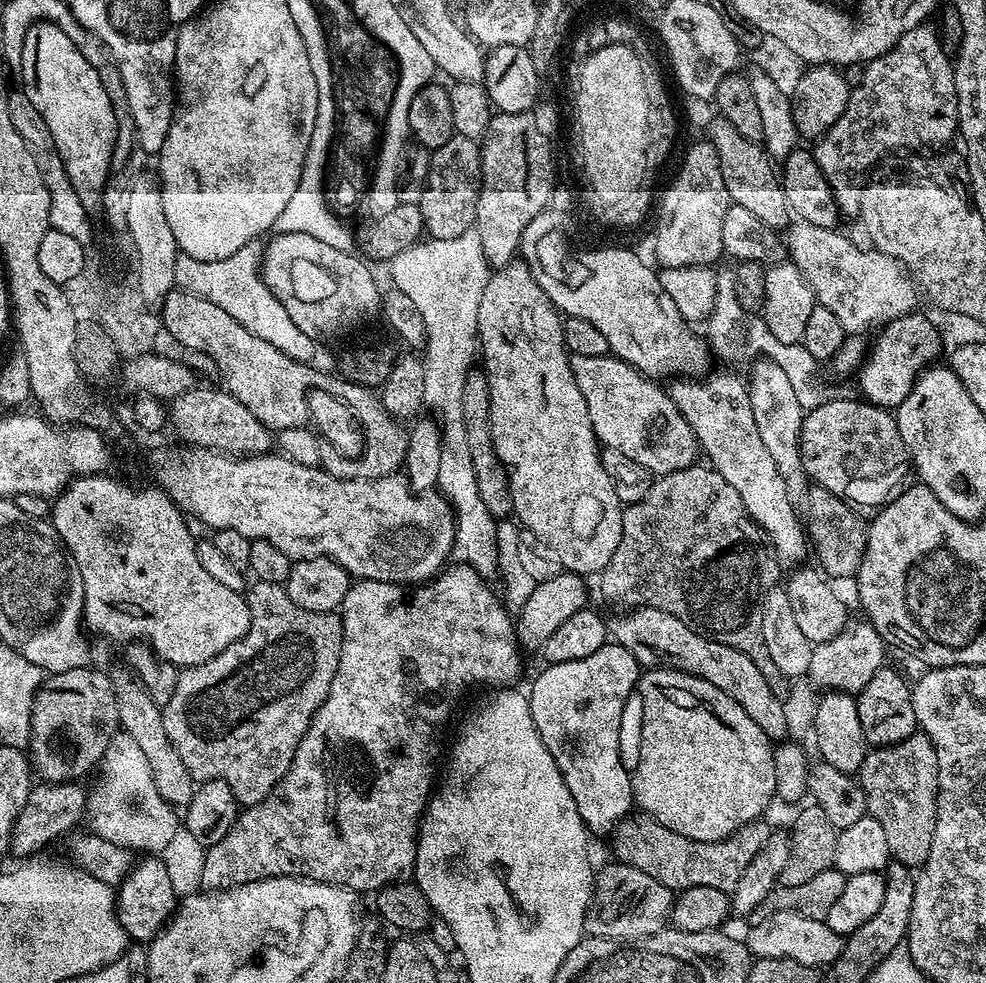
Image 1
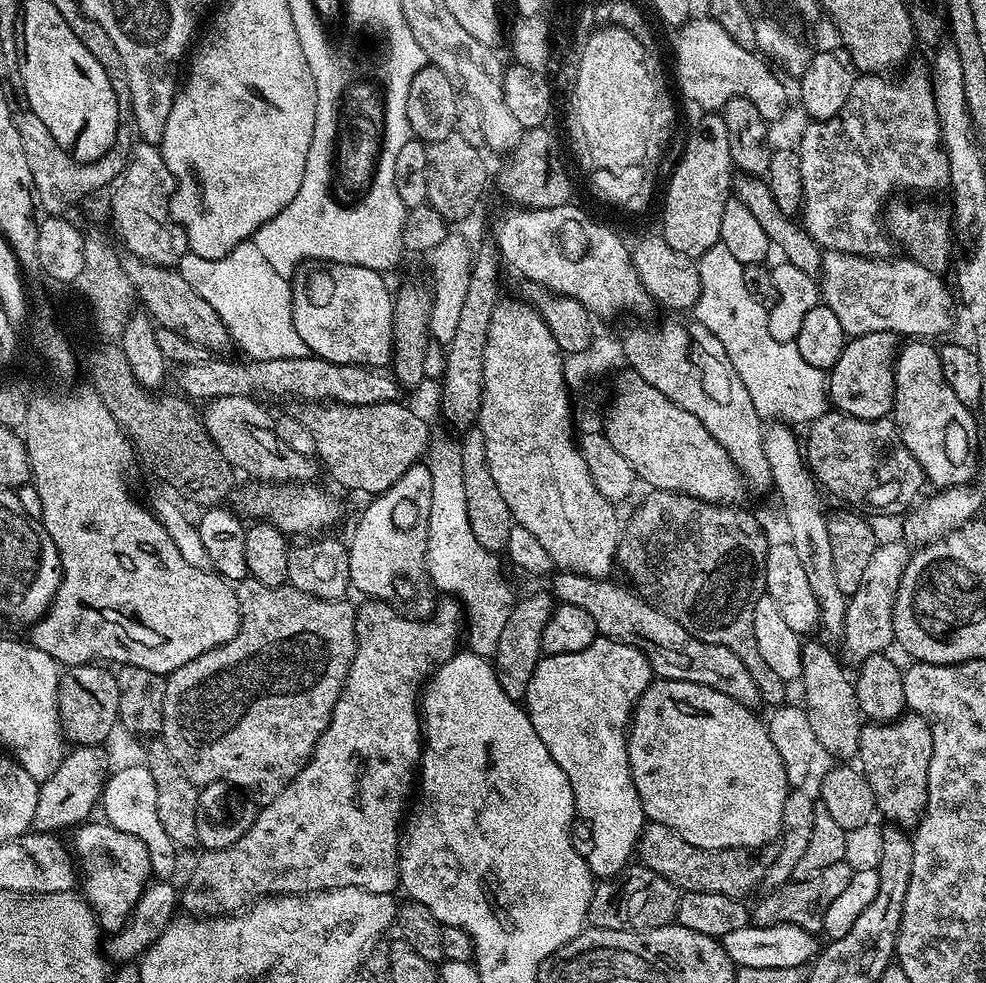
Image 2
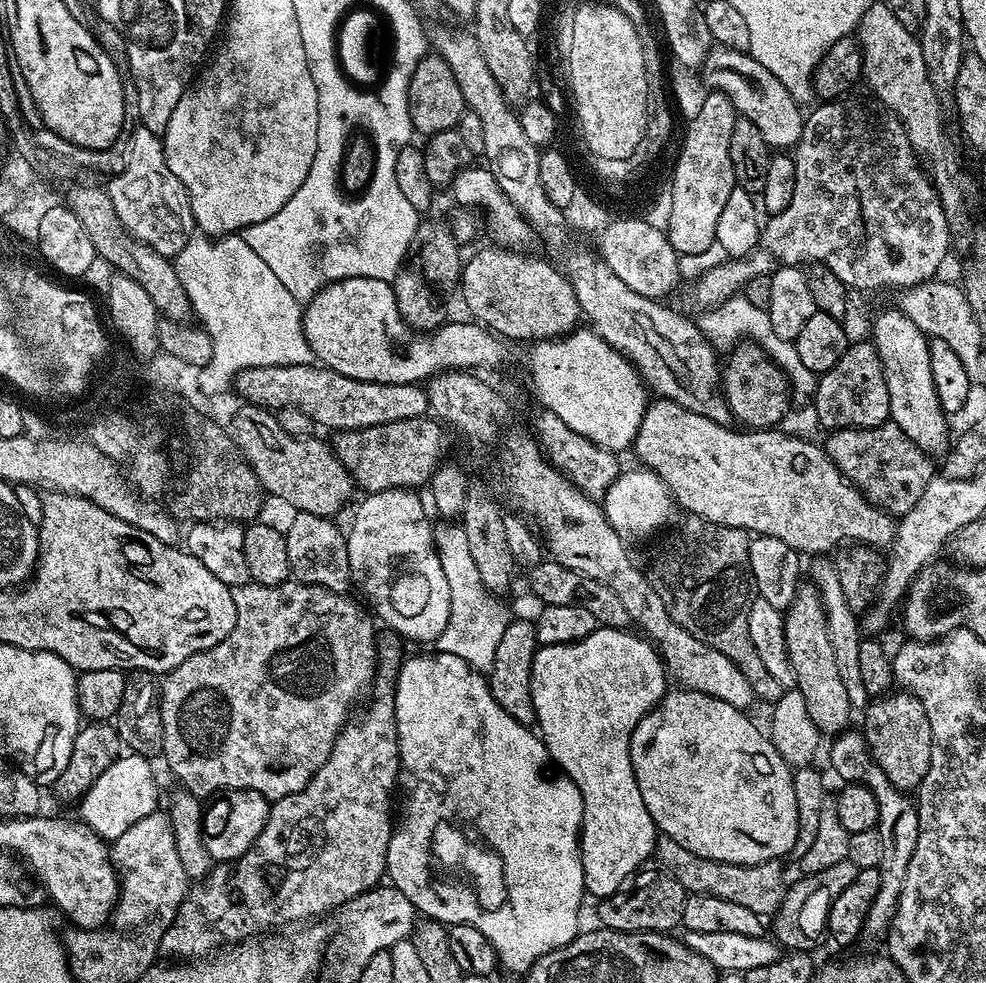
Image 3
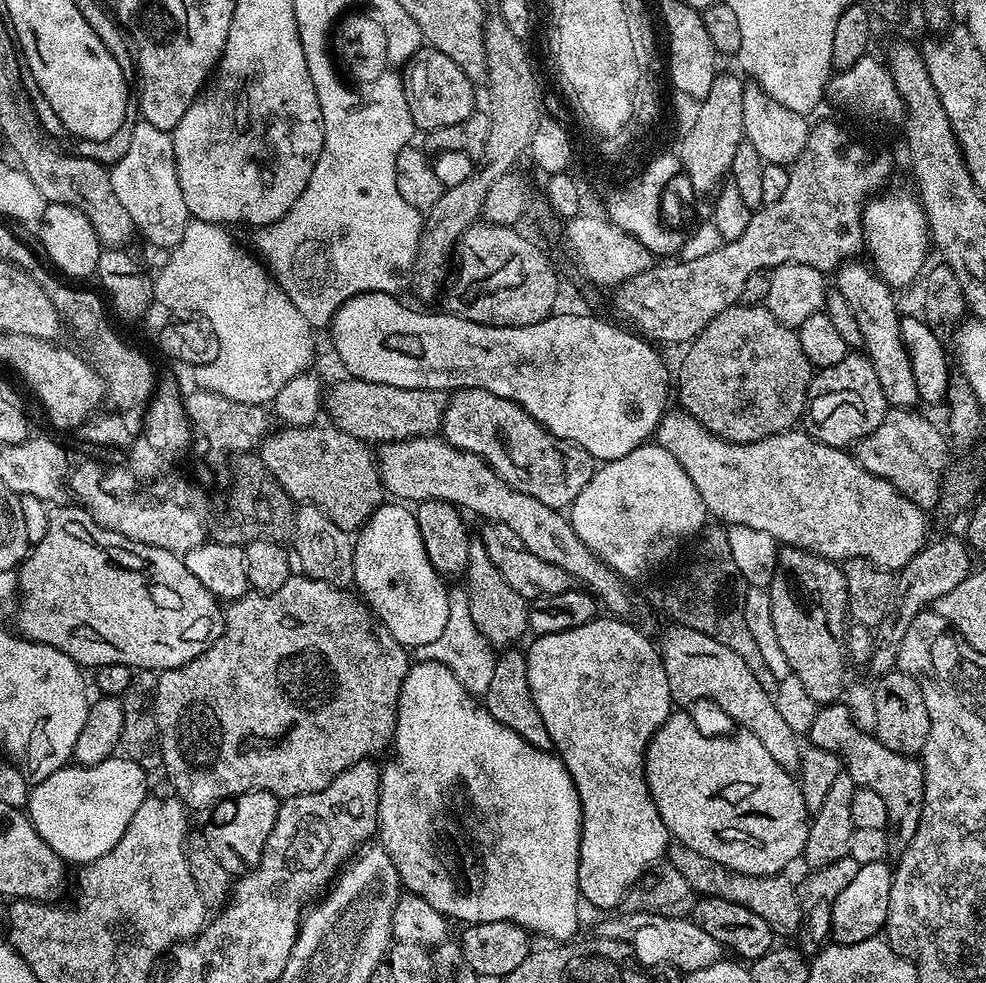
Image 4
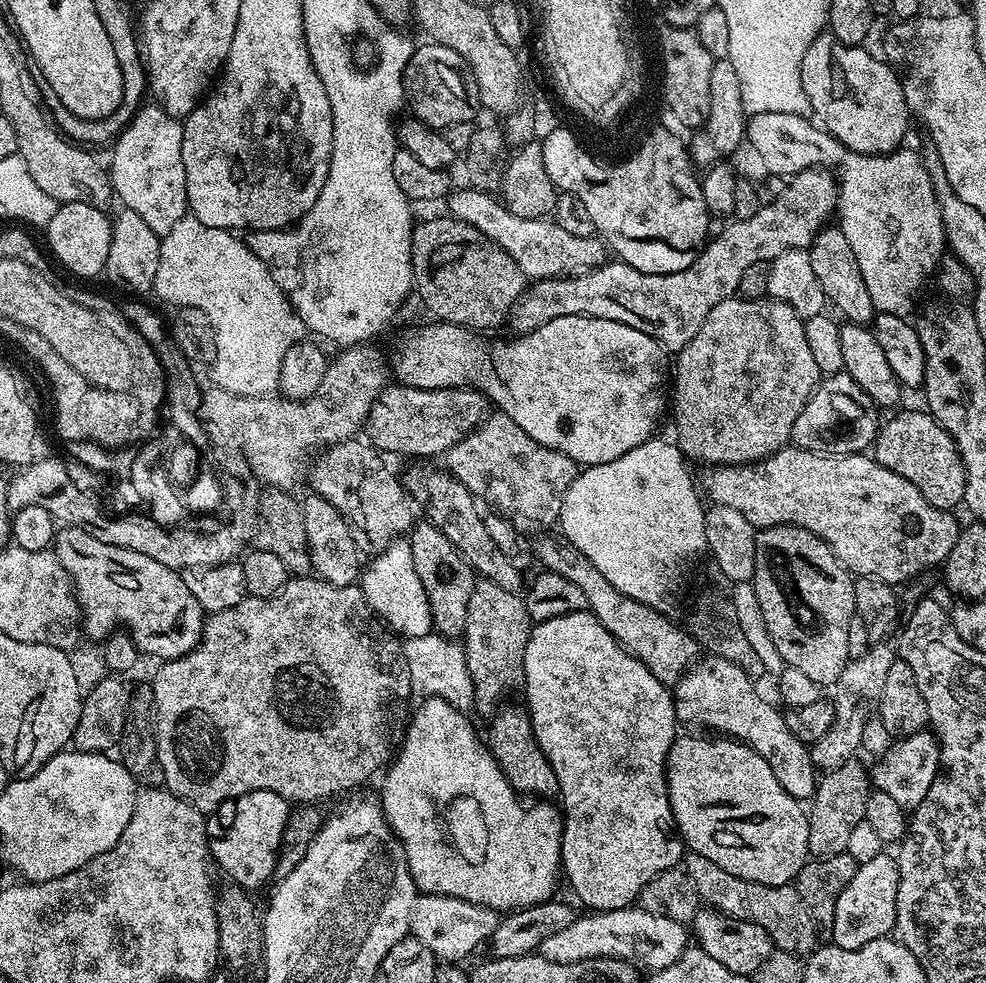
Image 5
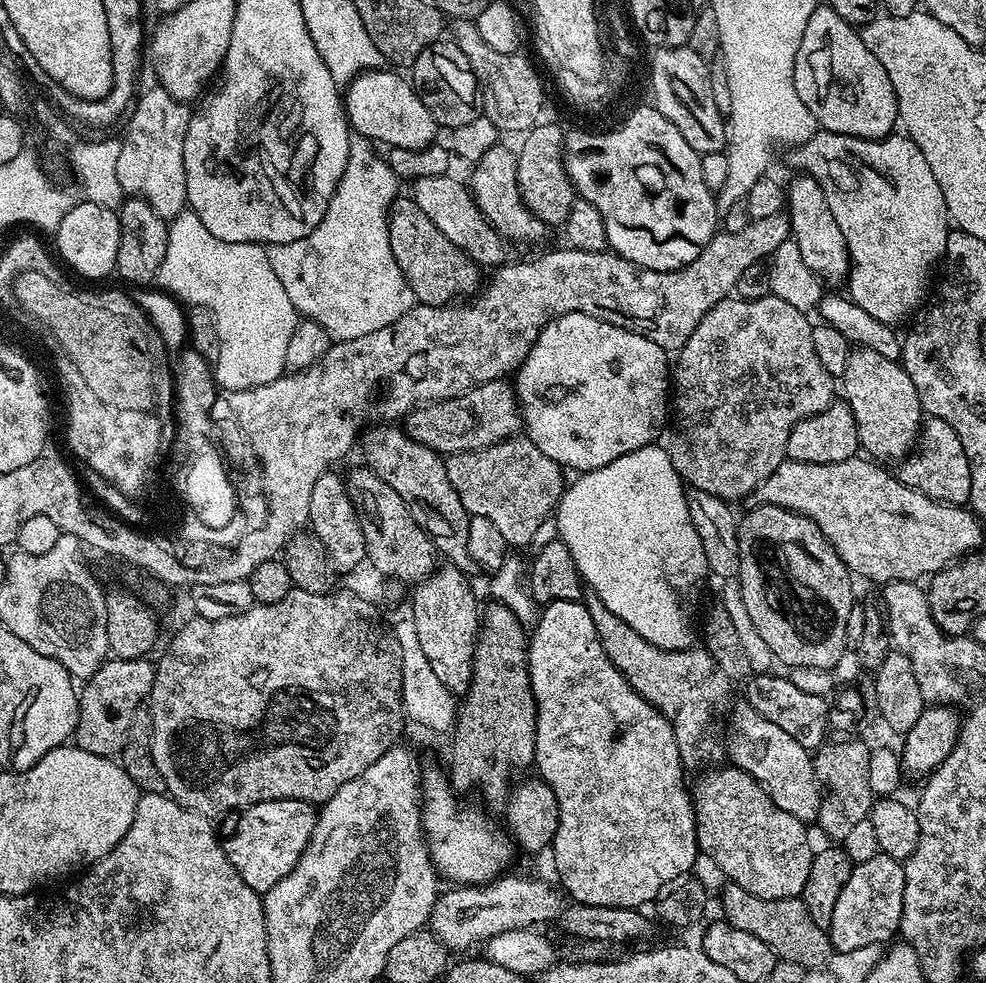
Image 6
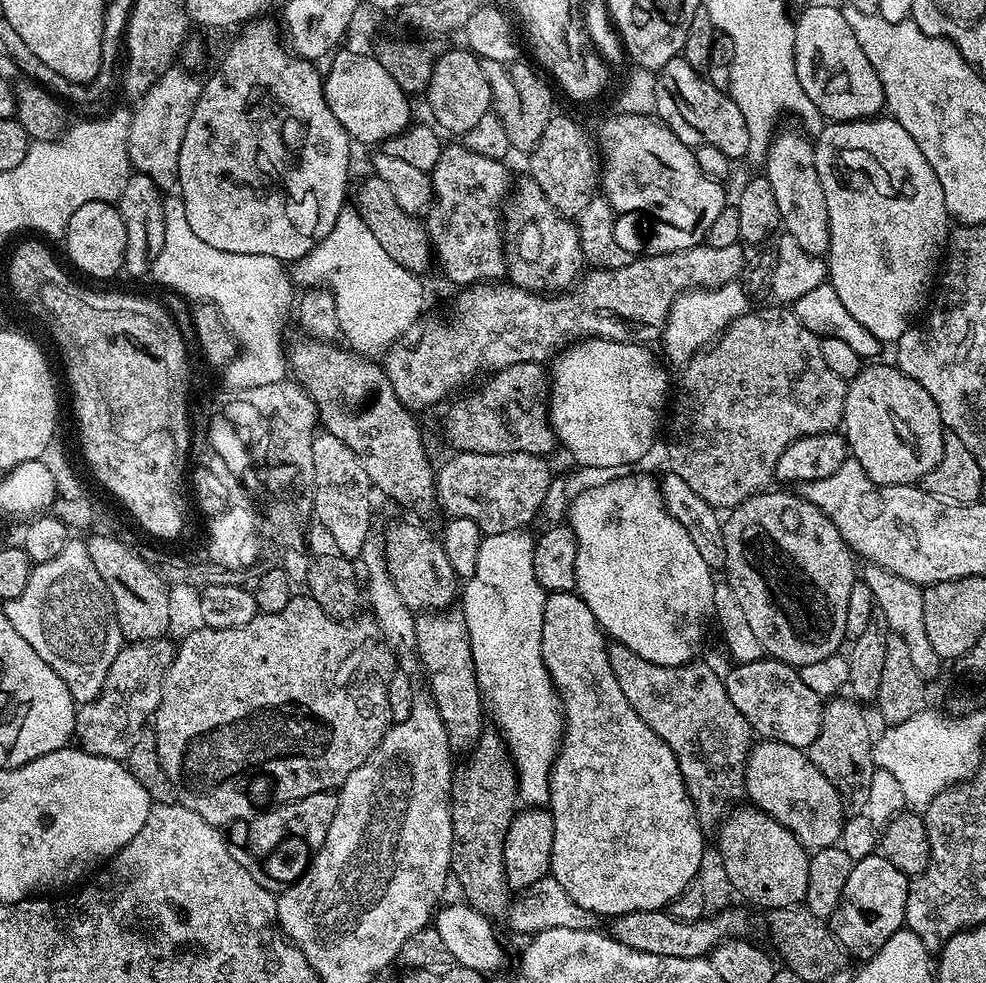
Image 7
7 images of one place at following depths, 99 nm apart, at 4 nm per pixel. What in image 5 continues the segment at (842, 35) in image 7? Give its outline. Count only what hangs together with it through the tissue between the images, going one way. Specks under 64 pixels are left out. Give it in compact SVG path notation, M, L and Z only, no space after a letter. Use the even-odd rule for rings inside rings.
M821 34L814 38L810 50L802 60L802 90L806 90L811 115L819 121L824 131L838 138L842 146L863 156L885 156L887 152L895 152L905 143L904 135L908 132L910 113L895 67L879 55L871 56L866 49L864 46L844 44L837 36L831 34Z

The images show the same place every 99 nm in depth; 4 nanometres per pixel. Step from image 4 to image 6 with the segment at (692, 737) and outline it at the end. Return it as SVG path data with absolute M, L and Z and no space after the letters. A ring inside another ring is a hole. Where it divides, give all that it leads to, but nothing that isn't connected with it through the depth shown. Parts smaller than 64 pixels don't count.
M735 766L717 767L704 770L690 788L692 808L696 811L696 847L704 852L728 875L731 883L758 894L758 898L797 898L806 886L814 848L808 845L808 832L805 821L794 818L768 797L768 791L750 774Z

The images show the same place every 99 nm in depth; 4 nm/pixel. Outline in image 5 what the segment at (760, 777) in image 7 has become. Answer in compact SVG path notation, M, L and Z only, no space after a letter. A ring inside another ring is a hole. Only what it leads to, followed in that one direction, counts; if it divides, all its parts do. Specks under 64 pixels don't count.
M711 654L697 659L691 669L674 685L676 718L681 725L701 724L716 732L725 732L725 737L748 744L774 770L774 778L782 782L782 790L801 802L811 801L816 793L818 770L812 765L809 745L803 744L791 732L784 721L784 712L776 709L768 700L760 697L757 685L742 670L721 656Z

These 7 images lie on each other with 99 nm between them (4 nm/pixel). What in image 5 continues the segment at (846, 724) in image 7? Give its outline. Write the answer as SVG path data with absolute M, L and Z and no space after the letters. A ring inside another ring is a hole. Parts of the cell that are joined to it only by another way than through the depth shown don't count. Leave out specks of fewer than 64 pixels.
M859 759L847 760L842 766L823 773L816 785L816 793L812 795L808 813L808 851L813 857L833 856L847 852L850 834L854 826L864 823L866 814L866 798L870 791L870 772L867 767L859 764Z

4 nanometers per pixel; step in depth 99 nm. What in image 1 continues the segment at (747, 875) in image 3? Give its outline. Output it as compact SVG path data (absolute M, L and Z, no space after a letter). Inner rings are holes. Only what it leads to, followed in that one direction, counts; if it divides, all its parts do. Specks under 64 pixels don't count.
M629 814L612 829L612 852L621 864L629 864L642 874L650 874L654 882L673 890L683 890L690 886L714 886L714 890L728 892L742 878L750 858L758 854L770 839L767 819L751 820L743 824L734 834L718 842L698 842L682 834L674 834L670 826L662 826L654 817L643 814Z

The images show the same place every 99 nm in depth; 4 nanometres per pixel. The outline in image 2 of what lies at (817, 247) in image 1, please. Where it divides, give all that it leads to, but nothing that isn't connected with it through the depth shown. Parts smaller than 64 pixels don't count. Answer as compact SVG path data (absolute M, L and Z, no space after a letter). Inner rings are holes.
M829 251L823 253L823 258L822 300L834 310L838 322L842 322L842 330L849 337L871 332L895 332L900 338L932 338L928 336L940 336L951 330L953 293L950 288L948 293L937 273L918 261Z

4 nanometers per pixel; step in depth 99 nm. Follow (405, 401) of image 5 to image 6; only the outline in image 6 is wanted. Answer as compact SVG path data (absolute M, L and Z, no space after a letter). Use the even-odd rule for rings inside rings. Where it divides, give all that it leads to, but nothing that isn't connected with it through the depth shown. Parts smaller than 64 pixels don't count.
M507 379L491 380L449 400L435 400L432 404L413 408L403 417L402 427L414 442L445 457L455 452L473 452L511 440L521 431L520 402L516 399L515 387Z

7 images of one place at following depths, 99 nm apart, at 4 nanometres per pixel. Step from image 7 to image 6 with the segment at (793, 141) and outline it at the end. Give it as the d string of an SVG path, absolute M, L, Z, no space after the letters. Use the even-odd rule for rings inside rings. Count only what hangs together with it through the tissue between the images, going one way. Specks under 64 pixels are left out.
M796 174L792 181L786 184L786 215L792 230L790 238L798 242L798 251L806 266L814 270L814 274L825 285L843 285L849 279L852 259L848 256L848 243L842 238L842 229L834 219L830 210L830 202L826 202L826 194L818 182L807 174Z

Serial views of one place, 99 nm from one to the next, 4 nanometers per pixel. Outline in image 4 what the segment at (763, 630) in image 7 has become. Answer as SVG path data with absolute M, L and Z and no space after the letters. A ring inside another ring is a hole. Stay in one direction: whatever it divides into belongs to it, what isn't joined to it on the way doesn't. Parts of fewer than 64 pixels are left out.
M781 547L776 554L776 571L767 589L770 606L774 614L774 630L778 633L778 642L791 668L791 675L797 676L806 686L810 698L818 706L835 704L841 699L846 688L844 664L846 665L846 613L848 595L843 567L805 548Z

